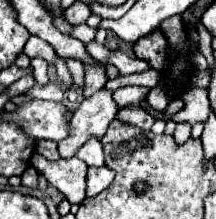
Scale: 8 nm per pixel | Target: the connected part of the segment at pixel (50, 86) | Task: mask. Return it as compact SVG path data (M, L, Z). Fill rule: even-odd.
M50 81L48 84L40 86L35 84L25 95L32 99L42 99L54 102L61 102L64 97L64 91L57 82Z

